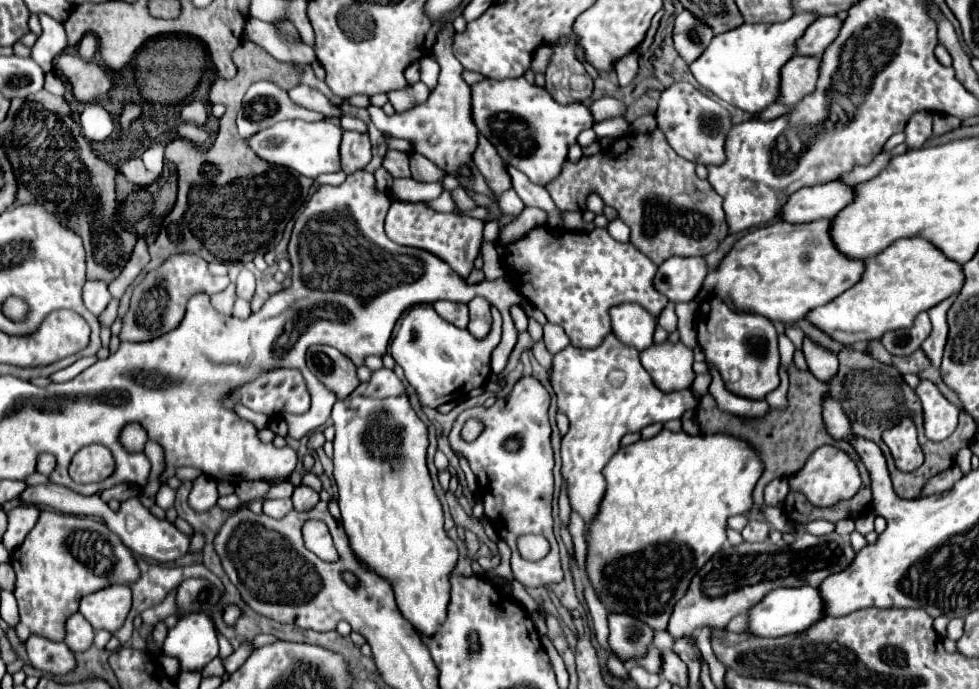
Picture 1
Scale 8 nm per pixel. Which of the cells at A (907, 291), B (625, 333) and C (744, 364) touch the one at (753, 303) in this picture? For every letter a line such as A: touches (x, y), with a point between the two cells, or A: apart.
A: touches (841, 293)
B: apart
C: touches (757, 313)

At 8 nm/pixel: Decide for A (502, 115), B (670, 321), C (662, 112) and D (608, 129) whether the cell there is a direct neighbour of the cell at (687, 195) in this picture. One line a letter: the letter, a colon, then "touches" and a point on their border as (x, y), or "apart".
A: touches (557, 175)
B: apart
C: touches (673, 149)
D: touches (621, 135)

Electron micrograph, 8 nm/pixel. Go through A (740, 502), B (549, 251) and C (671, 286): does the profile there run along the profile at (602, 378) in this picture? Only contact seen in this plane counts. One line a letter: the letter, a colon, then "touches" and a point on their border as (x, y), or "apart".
A: touches (605, 489)
B: touches (591, 347)
C: apart

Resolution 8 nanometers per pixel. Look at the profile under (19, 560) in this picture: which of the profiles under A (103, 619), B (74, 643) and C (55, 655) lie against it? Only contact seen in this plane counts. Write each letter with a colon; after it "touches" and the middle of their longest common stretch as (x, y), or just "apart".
A: touches (99, 589)
B: touches (64, 622)
C: touches (43, 636)

